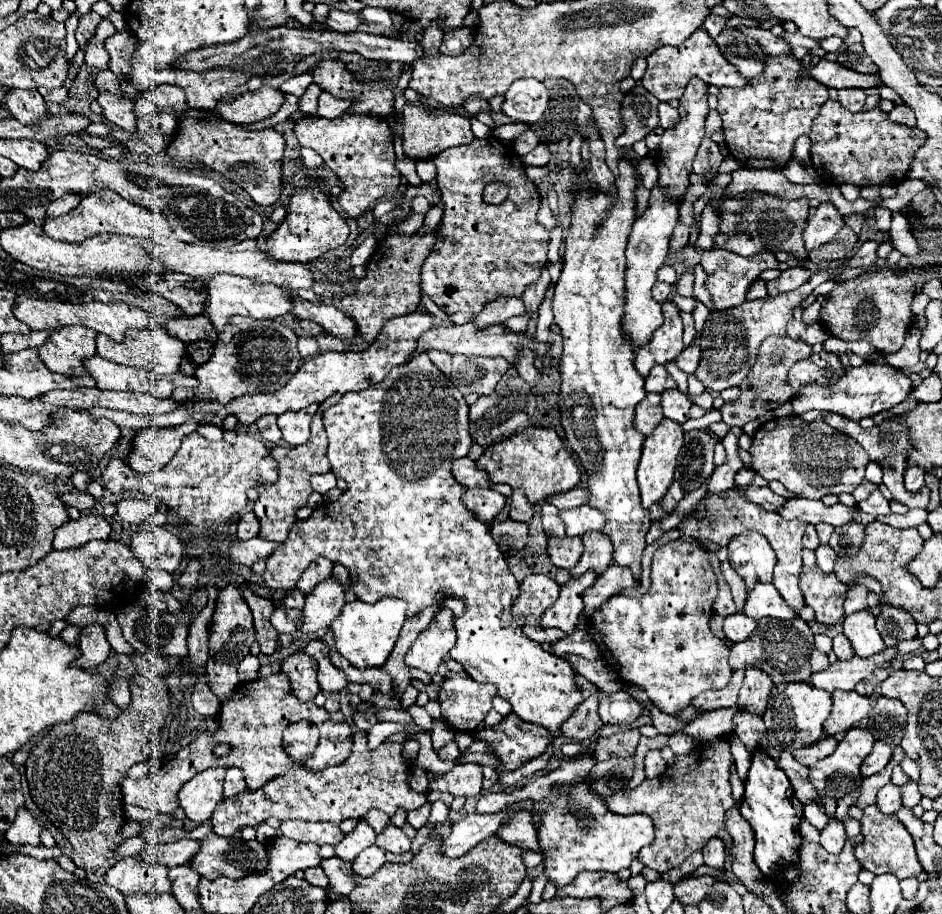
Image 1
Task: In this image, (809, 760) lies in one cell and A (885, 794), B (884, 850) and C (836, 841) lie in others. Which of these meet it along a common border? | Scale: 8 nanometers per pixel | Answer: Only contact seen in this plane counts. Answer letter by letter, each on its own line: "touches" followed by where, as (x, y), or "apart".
A: apart
B: apart
C: apart

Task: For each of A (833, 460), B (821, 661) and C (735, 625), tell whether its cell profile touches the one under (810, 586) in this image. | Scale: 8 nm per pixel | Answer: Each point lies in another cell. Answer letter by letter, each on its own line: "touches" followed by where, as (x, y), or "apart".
A: apart
B: apart
C: apart

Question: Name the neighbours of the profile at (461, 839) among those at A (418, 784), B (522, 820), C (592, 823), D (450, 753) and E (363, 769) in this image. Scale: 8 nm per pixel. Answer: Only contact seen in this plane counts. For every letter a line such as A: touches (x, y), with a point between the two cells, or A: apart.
A: apart
B: touches (511, 818)
C: touches (509, 803)
D: apart
E: apart

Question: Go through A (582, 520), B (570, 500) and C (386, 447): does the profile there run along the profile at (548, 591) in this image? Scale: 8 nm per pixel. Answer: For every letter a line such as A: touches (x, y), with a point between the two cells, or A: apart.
A: apart
B: apart
C: touches (512, 604)

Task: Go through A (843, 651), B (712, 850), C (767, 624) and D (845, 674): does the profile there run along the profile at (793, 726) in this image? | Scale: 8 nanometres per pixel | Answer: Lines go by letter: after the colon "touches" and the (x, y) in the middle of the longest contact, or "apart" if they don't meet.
A: apart
B: apart
C: touches (791, 681)
D: touches (818, 687)

